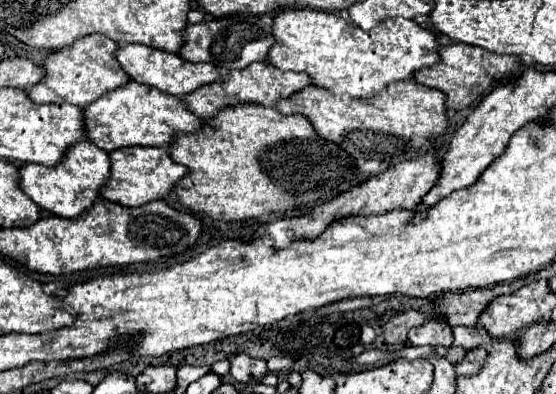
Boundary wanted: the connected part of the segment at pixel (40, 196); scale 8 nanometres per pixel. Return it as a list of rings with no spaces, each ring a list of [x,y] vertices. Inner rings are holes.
[[[86,141],[86,145],[74,145],[74,149],[66,153],[66,161],[62,161],[62,165],[50,169],[46,165],[25,164],[20,169],[20,177],[24,193],[28,193],[28,197],[44,211],[60,217],[80,217],[94,207],[102,187],[106,187],[106,181],[110,179],[110,155]]]

